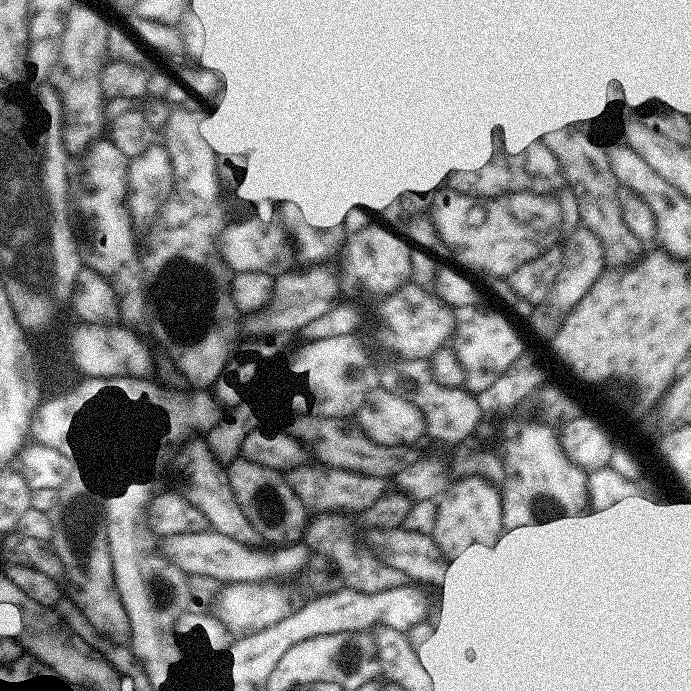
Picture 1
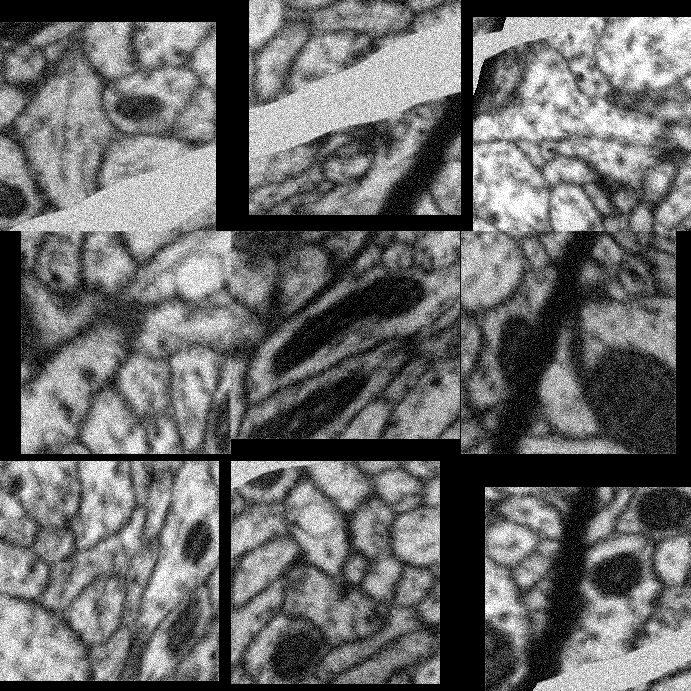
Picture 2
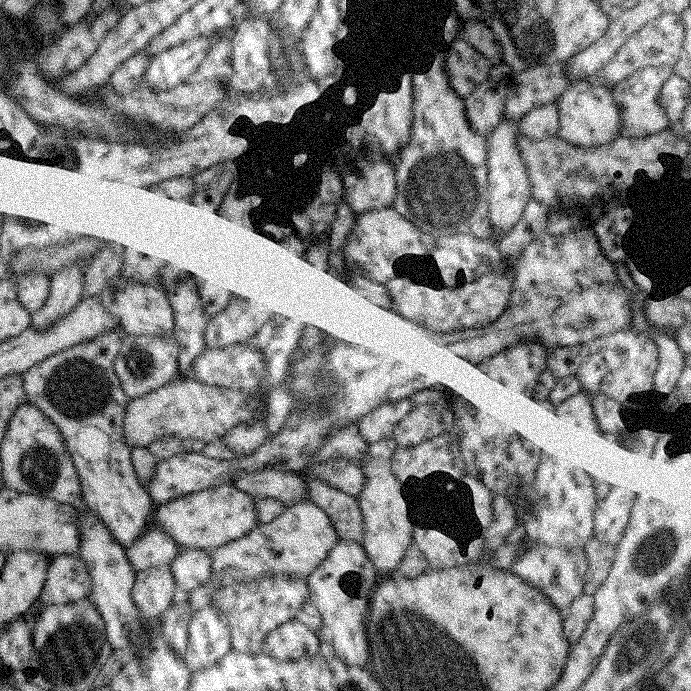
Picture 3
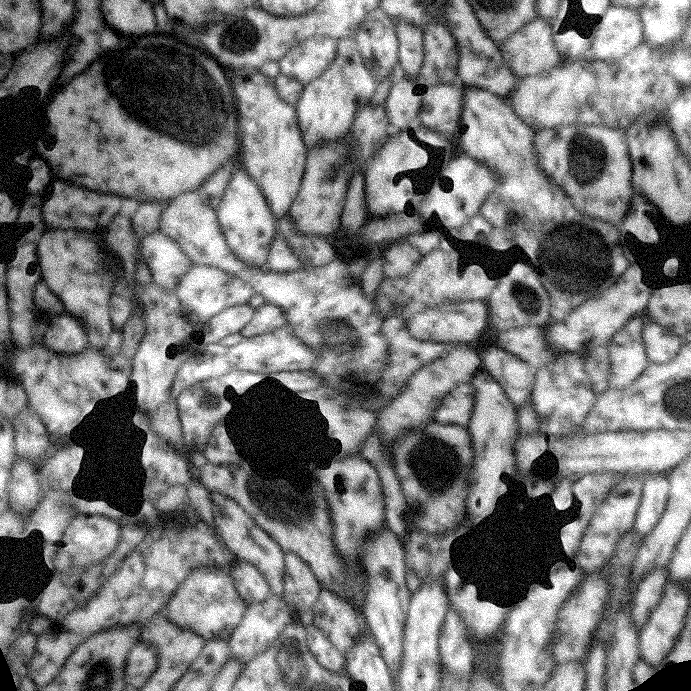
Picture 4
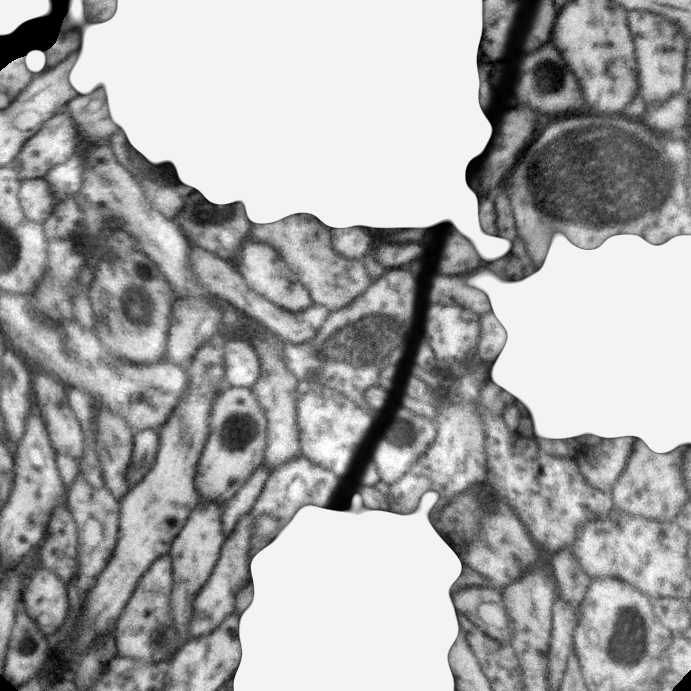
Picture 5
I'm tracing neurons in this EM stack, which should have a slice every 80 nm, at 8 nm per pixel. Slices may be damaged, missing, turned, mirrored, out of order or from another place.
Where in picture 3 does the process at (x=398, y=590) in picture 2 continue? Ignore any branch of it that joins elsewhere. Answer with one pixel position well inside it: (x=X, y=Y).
(x=190, y=570)

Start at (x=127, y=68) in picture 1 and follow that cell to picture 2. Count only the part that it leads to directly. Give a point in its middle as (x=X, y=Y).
(x=544, y=520)

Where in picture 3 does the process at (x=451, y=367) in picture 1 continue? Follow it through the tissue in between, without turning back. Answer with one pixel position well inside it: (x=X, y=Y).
(x=341, y=473)

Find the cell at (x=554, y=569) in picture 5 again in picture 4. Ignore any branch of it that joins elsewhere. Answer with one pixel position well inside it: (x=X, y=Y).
(x=31, y=438)

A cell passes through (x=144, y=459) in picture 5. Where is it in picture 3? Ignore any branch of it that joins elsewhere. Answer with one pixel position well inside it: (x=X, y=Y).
(x=250, y=41)

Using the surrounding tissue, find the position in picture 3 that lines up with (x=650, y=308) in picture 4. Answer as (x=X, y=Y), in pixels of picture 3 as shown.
(x=24, y=321)

